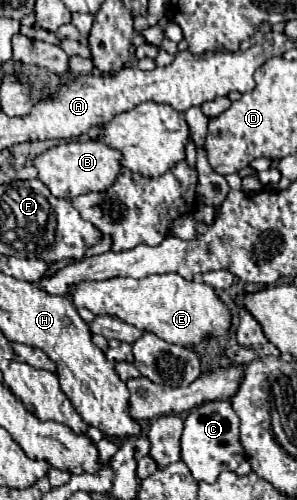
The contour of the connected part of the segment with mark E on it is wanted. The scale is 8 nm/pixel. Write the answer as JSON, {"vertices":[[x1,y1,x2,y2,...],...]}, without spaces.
{"vertices":[[150,275,144,279,116,277,106,281,78,283,68,299,76,309,84,307,94,315,112,315,142,331,152,331,164,341,180,345,196,345,210,335,226,335,230,329,230,313,206,283,186,281,180,275]]}

